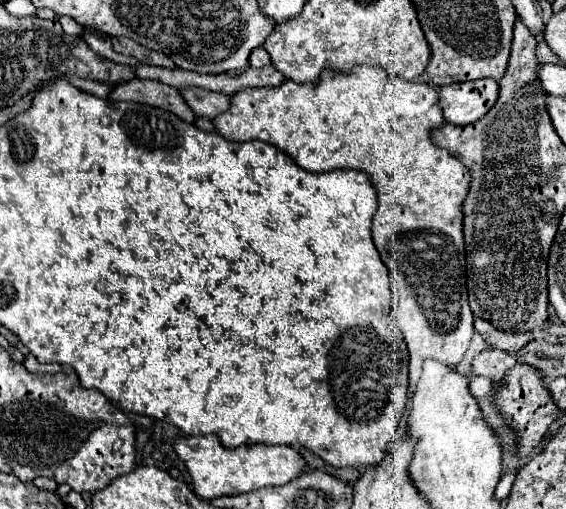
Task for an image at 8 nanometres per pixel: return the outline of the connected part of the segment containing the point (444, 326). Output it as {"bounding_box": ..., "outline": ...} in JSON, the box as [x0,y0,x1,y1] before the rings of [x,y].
{"bounding_box":[213,65,473,397],"outline":[[[357,65],[349,71],[333,71],[333,69],[323,69],[319,75],[319,83],[311,81],[311,83],[295,83],[291,79],[287,79],[285,83],[281,83],[279,87],[247,87],[237,91],[231,97],[231,109],[225,115],[219,115],[217,119],[213,119],[217,131],[221,137],[229,139],[229,141],[265,141],[273,147],[279,147],[281,151],[285,151],[289,157],[293,157],[297,161],[299,167],[309,169],[313,173],[321,173],[321,171],[329,171],[329,169],[359,169],[369,173],[375,189],[377,189],[377,201],[379,201],[379,209],[373,217],[373,241],[375,247],[381,255],[381,259],[385,261],[385,265],[389,267],[391,273],[391,289],[395,295],[395,309],[391,313],[393,323],[401,329],[407,349],[409,349],[409,397],[413,397],[415,387],[419,383],[421,377],[421,367],[425,359],[433,359],[433,361],[441,361],[447,367],[457,367],[459,361],[463,359],[465,351],[469,349],[469,341],[473,335],[473,313],[469,309],[467,303],[467,285],[465,285],[465,239],[463,239],[463,201],[469,193],[471,187],[471,173],[467,167],[463,167],[461,161],[457,161],[455,157],[451,157],[445,149],[437,147],[431,141],[431,131],[443,127],[447,121],[443,117],[441,105],[439,105],[439,95],[433,87],[425,85],[425,83],[413,83],[413,81],[405,81],[405,79],[397,79],[391,77],[385,69],[381,67],[371,67],[371,65]]]}

